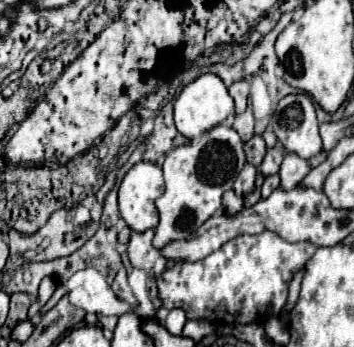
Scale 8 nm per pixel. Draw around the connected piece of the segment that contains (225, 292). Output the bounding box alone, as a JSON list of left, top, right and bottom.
[158,231,314,325]

